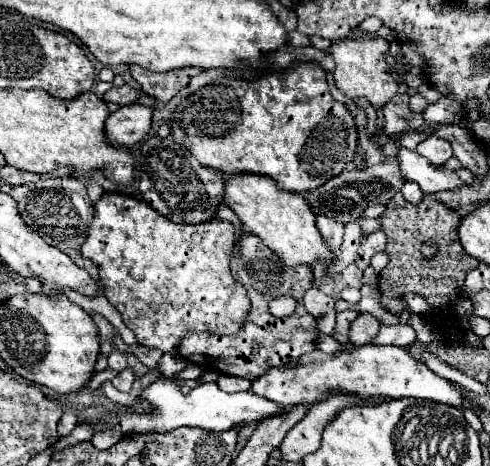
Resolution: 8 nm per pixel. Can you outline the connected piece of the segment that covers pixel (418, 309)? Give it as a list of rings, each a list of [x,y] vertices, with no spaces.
[[[408,293],[408,295],[402,295],[402,301],[408,303],[408,307],[414,311],[414,313],[424,313],[428,311],[428,301],[422,297],[422,295],[416,295],[416,293]]]

